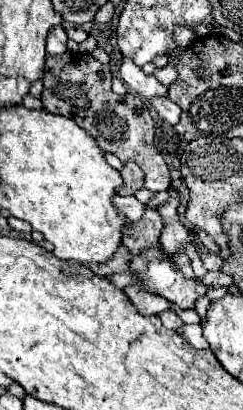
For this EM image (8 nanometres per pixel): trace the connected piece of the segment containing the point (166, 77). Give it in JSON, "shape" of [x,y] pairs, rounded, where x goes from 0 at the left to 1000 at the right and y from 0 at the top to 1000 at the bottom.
{"shape":[[[691,151],[675,166],[650,166],[650,171],[634,176],[634,185],[642,185],[675,210],[700,210],[708,200],[724,200],[724,190],[733,190],[733,171],[724,171],[724,161],[716,161],[708,151]]]}

